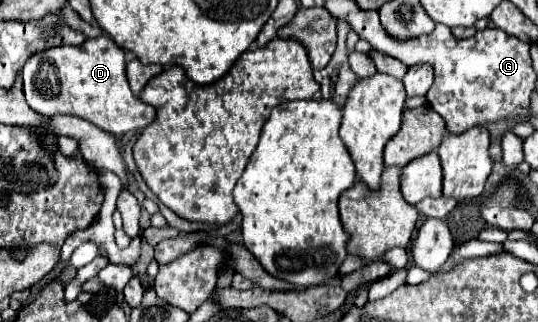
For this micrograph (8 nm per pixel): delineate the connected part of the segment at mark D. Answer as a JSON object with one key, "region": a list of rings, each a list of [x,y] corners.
{"region":[[[107,35],[85,39],[85,43],[79,47],[53,47],[29,57],[27,65],[23,67],[23,93],[29,107],[43,117],[75,115],[117,137],[125,135],[127,131],[141,131],[155,119],[155,109],[131,93],[125,77],[125,51]]]}

